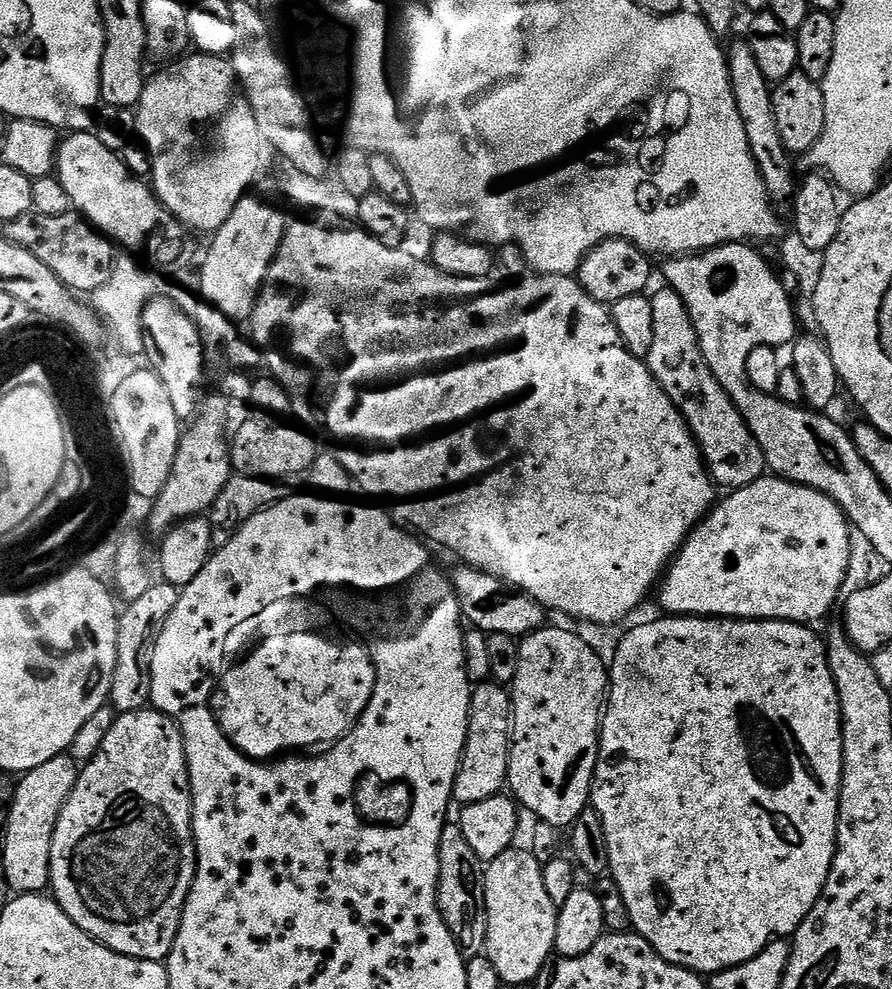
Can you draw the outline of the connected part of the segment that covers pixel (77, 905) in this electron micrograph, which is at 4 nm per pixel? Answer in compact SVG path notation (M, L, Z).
M151 706L137 712L117 715L114 726L110 726L110 734L106 734L102 741L102 750L98 750L98 754L94 754L94 758L79 769L74 790L66 806L62 806L62 814L54 830L54 842L50 850L50 870L51 895L60 903L64 913L90 938L94 938L99 944L105 944L118 954L135 960L167 961L180 929L188 891L192 889L196 877L196 841L192 838L192 787L188 781L188 759L184 753L184 739L180 727L170 717Z

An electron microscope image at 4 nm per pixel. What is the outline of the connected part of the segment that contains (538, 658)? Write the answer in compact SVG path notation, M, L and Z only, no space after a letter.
M543 627L539 632L530 632L527 636L523 637L519 641L520 645L520 657L518 658L518 674L514 678L514 682L510 685L510 695L512 697L512 742L508 750L508 782L507 787L510 789L511 795L515 797L518 801L519 807L521 809L527 810L529 808L530 811L536 815L535 819L539 821L541 824L549 824L550 826L554 826L557 830L568 830L571 829L572 823L578 819L581 814L589 807L590 804L590 793L592 791L592 779L594 778L594 774L596 773L596 760L600 757L600 725L602 723L602 709L606 704L606 693L608 690L608 686L610 683L610 672L606 667L605 661L604 664L600 661L602 658L601 653L591 648L591 646L587 645L586 642L582 640L582 638L576 636L575 632L567 632L566 630L554 629L550 627Z

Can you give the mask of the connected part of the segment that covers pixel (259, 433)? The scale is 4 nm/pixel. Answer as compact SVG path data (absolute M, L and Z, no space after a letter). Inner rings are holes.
M244 424L233 436L231 433L230 459L233 473L241 476L257 476L260 480L271 480L273 482L287 481L287 476L303 477L307 473L308 468L312 465L314 458L318 454L318 448L316 448L315 442L311 440L313 437L300 426L295 426L296 428L272 427L276 428L263 428L260 424Z

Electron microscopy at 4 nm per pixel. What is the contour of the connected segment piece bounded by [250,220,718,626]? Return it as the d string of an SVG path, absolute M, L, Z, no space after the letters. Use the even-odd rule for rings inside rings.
M308 220L302 221L301 224L289 223L286 228L286 242L280 245L274 262L268 267L268 277L264 279L260 297L256 300L256 308L250 317L250 325L252 324L250 339L260 349L263 367L265 369L268 367L272 371L269 372L271 379L277 380L292 397L291 415L297 416L301 420L297 421L305 429L311 430L313 433L325 432L330 439L344 444L340 449L335 449L334 455L338 458L338 462L342 462L342 466L346 466L357 489L361 488L366 495L373 496L376 499L373 501L388 500L386 511L397 524L419 534L425 541L433 540L434 543L441 544L446 551L453 552L460 559L457 561L463 562L467 567L490 574L502 581L503 584L512 585L518 592L525 592L546 610L561 611L562 614L586 623L603 626L619 625L628 614L636 610L640 603L647 601L653 595L654 589L661 583L668 565L676 559L680 545L688 539L692 529L712 511L718 500L717 485L708 475L704 457L700 454L700 448L696 445L696 440L692 436L692 431L688 429L688 423L684 421L683 414L677 410L674 402L670 402L666 390L662 390L662 386L652 376L652 371L648 368L647 363L626 350L612 321L611 311L594 298L590 298L590 294L586 294L586 290L580 285L579 279L570 276L536 274L531 278L509 283L507 286L496 286L493 292L480 292L486 286L484 280L467 280L466 278L454 278L450 274L442 274L442 270L435 268L427 259L419 260L416 256L407 256L400 248L382 246L382 242L378 242L359 227L349 228L352 228L349 232L343 232L340 228L327 228L324 224L311 224Z

